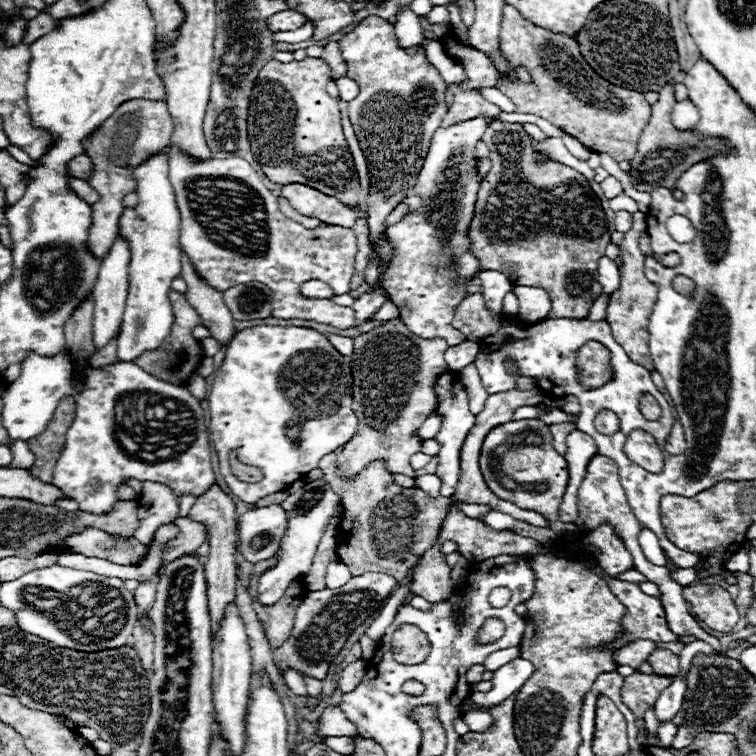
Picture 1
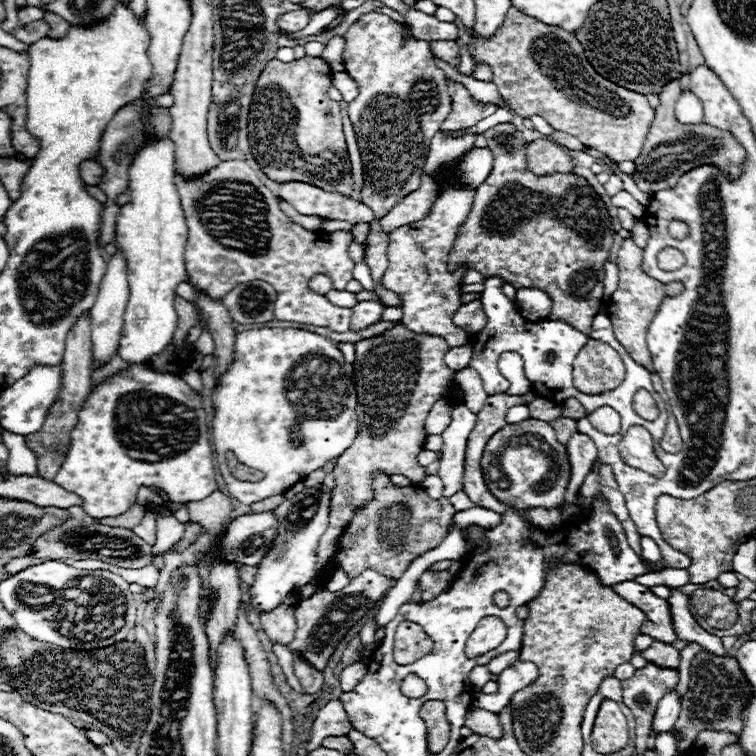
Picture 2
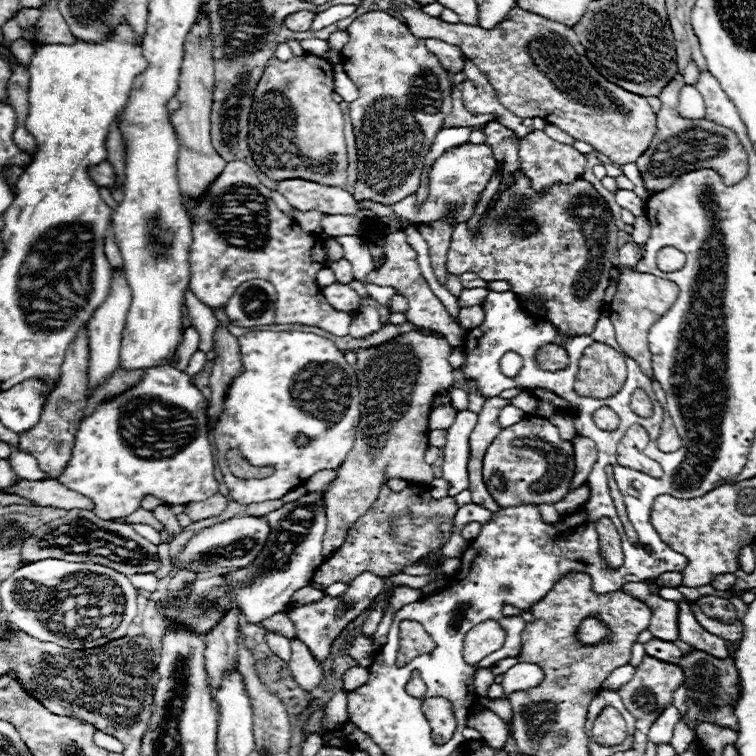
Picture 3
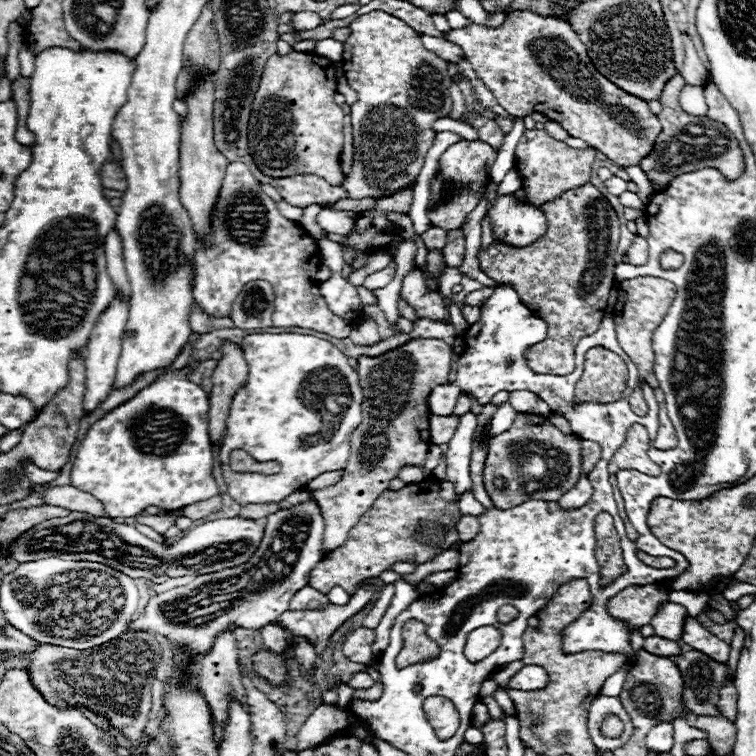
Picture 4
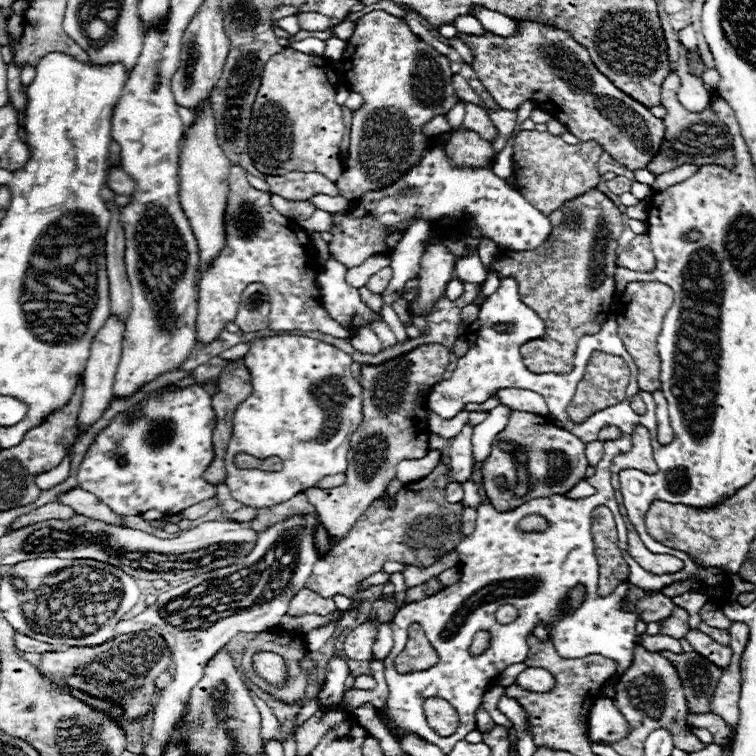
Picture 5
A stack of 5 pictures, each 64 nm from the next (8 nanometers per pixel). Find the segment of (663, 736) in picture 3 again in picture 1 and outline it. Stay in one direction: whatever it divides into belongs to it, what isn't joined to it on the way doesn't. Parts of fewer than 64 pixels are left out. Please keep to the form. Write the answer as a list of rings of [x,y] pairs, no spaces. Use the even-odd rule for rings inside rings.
[[[674,676],[674,682],[660,694],[660,698],[654,704],[658,722],[670,722],[674,718],[674,714],[680,712],[684,692],[686,692],[686,680]]]

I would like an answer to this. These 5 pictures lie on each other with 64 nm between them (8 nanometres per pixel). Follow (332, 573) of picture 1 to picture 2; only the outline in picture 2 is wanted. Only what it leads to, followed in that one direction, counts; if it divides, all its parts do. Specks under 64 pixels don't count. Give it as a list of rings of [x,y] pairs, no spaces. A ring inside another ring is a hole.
[[[336,570],[330,578],[328,578],[328,582],[324,584],[324,588],[326,590],[330,590],[330,592],[338,592],[338,590],[342,590],[346,584],[348,584],[348,576],[342,572],[342,570]]]

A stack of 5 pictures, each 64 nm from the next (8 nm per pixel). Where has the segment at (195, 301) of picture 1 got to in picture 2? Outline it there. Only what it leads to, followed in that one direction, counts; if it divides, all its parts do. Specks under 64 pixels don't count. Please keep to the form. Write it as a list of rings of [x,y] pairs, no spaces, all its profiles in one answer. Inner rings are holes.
[[[196,294],[196,306],[204,312],[210,334],[216,342],[216,366],[214,366],[214,378],[218,380],[234,362],[234,342],[236,342],[236,332],[232,328],[232,318],[228,310],[224,308],[222,302],[216,302],[208,298],[206,294]]]

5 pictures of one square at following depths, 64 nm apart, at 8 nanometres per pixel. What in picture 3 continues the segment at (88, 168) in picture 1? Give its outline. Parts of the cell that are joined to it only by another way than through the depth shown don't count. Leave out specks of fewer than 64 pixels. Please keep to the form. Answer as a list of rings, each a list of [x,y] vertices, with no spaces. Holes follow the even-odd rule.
[[[102,162],[102,164],[94,166],[94,168],[90,170],[90,176],[92,176],[94,182],[100,184],[102,188],[110,188],[110,186],[114,186],[114,182],[116,182],[114,168],[112,168],[108,162]]]

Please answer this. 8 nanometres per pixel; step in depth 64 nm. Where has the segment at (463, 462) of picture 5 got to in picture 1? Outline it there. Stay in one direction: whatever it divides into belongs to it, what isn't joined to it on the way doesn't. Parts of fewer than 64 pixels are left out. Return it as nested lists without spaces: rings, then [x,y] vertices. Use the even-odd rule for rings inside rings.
[[[454,372],[442,374],[436,382],[436,396],[438,396],[438,408],[442,414],[442,428],[438,432],[438,442],[440,442],[440,452],[438,452],[438,470],[436,476],[442,480],[442,496],[452,496],[456,490],[456,484],[460,480],[460,450],[462,444],[474,426],[476,416],[468,410],[468,396],[466,390],[462,388],[462,382]]]

